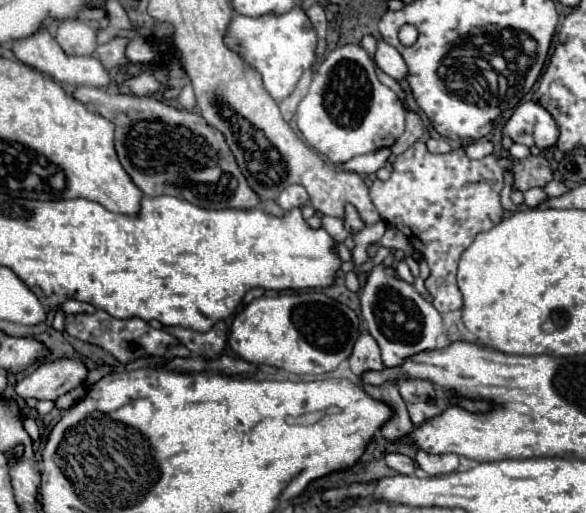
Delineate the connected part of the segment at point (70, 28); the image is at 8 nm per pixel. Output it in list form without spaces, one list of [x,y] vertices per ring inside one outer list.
[[[62,21],[56,41],[70,55],[92,55],[96,51],[96,31],[84,21]]]

